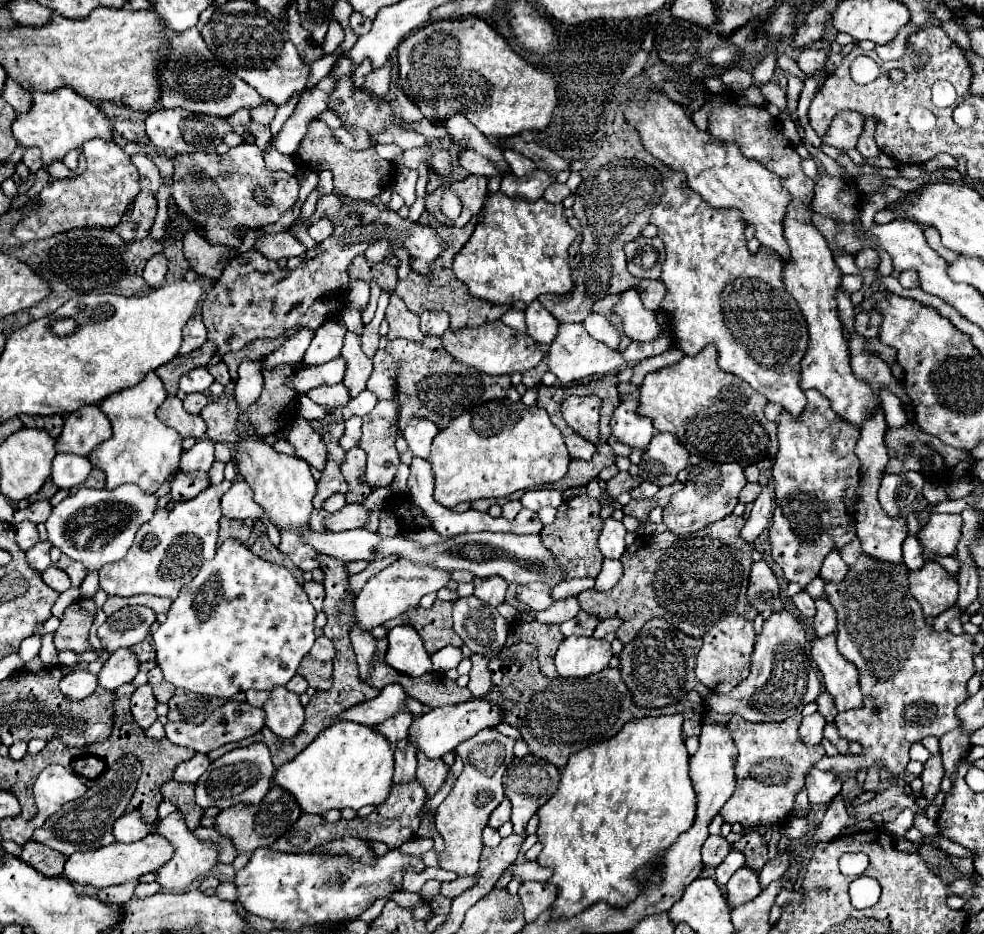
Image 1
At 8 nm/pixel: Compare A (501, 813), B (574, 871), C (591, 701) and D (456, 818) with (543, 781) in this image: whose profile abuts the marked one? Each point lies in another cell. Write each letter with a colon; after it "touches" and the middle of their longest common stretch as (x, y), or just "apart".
A: touches (510, 806)
B: touches (554, 794)
C: touches (545, 760)
D: touches (503, 775)

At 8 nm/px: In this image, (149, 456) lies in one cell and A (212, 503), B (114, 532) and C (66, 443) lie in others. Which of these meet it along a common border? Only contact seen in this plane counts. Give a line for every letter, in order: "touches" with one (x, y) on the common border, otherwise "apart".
A: apart
B: touches (133, 484)
C: touches (110, 427)

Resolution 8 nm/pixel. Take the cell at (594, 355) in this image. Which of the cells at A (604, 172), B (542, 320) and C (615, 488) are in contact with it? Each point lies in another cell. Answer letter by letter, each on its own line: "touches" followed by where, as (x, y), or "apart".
A: touches (570, 322)
B: touches (555, 335)
C: apart

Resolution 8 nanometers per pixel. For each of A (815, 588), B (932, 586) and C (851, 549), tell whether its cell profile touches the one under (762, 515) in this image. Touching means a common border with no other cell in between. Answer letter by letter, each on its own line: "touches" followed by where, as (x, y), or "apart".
A: apart
B: apart
C: apart

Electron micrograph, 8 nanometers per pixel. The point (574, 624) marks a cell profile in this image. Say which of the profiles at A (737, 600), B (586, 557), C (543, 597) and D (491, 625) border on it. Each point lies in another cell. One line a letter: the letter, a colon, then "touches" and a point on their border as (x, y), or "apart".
A: touches (591, 614)
B: apart
C: apart
D: apart

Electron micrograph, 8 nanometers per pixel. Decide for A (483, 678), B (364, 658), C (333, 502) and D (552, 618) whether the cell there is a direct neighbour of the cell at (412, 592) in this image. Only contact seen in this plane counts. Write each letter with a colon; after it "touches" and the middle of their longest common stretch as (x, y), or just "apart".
A: apart
B: touches (358, 628)
C: apart
D: apart

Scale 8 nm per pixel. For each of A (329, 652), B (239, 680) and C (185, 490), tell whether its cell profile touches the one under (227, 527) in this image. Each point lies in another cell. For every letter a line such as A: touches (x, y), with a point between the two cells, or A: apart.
A: apart
B: touches (232, 538)
C: apart

